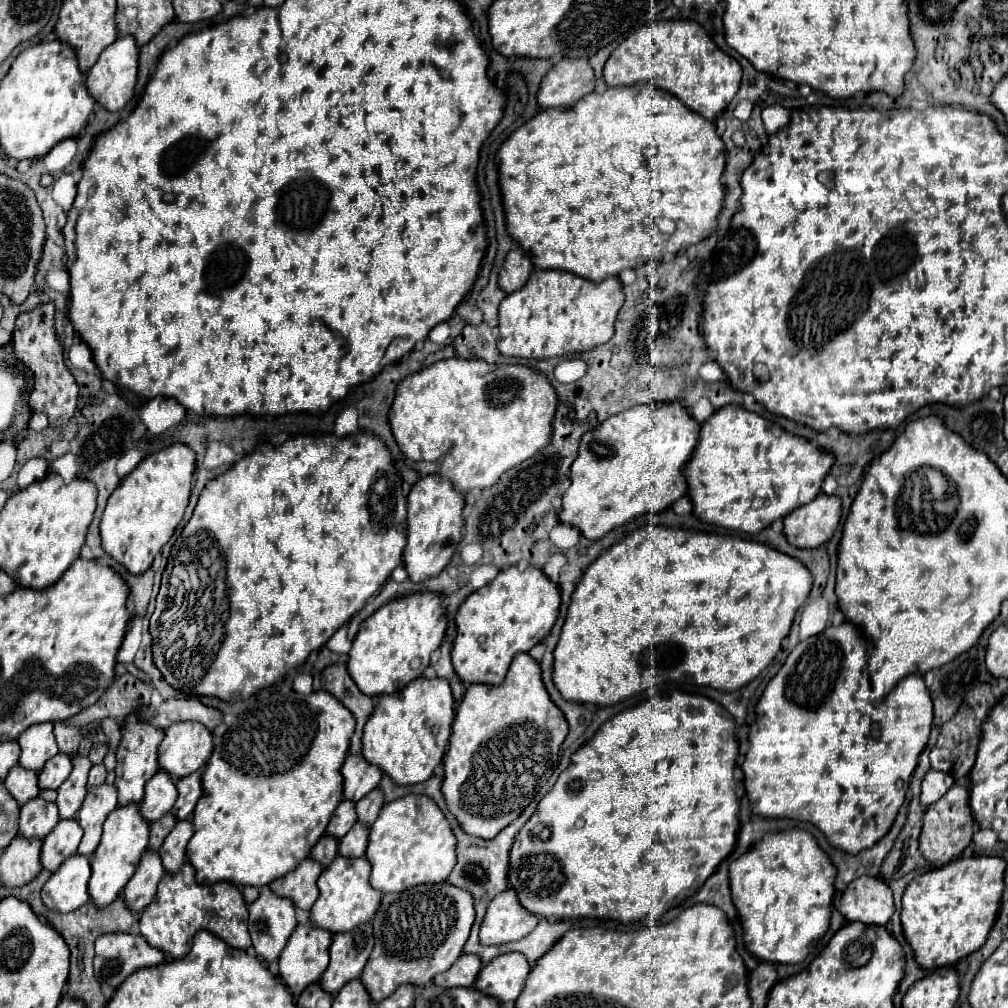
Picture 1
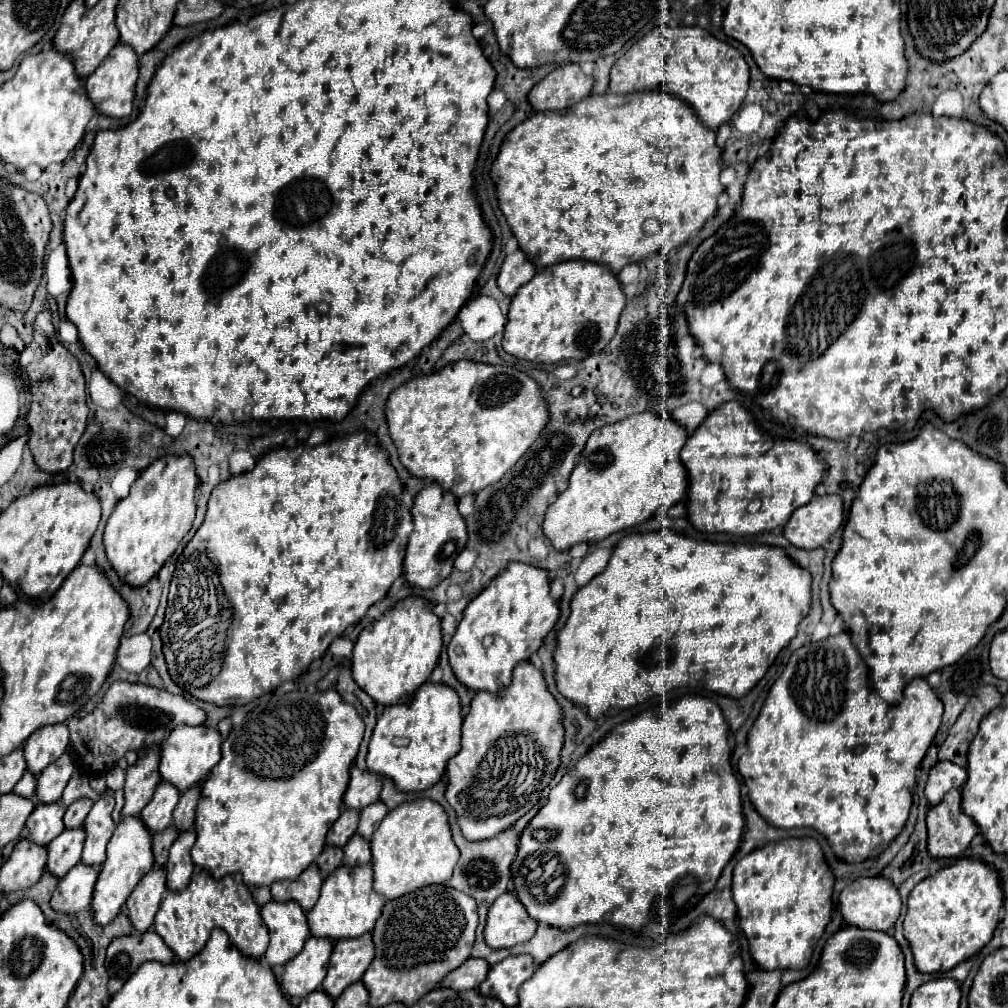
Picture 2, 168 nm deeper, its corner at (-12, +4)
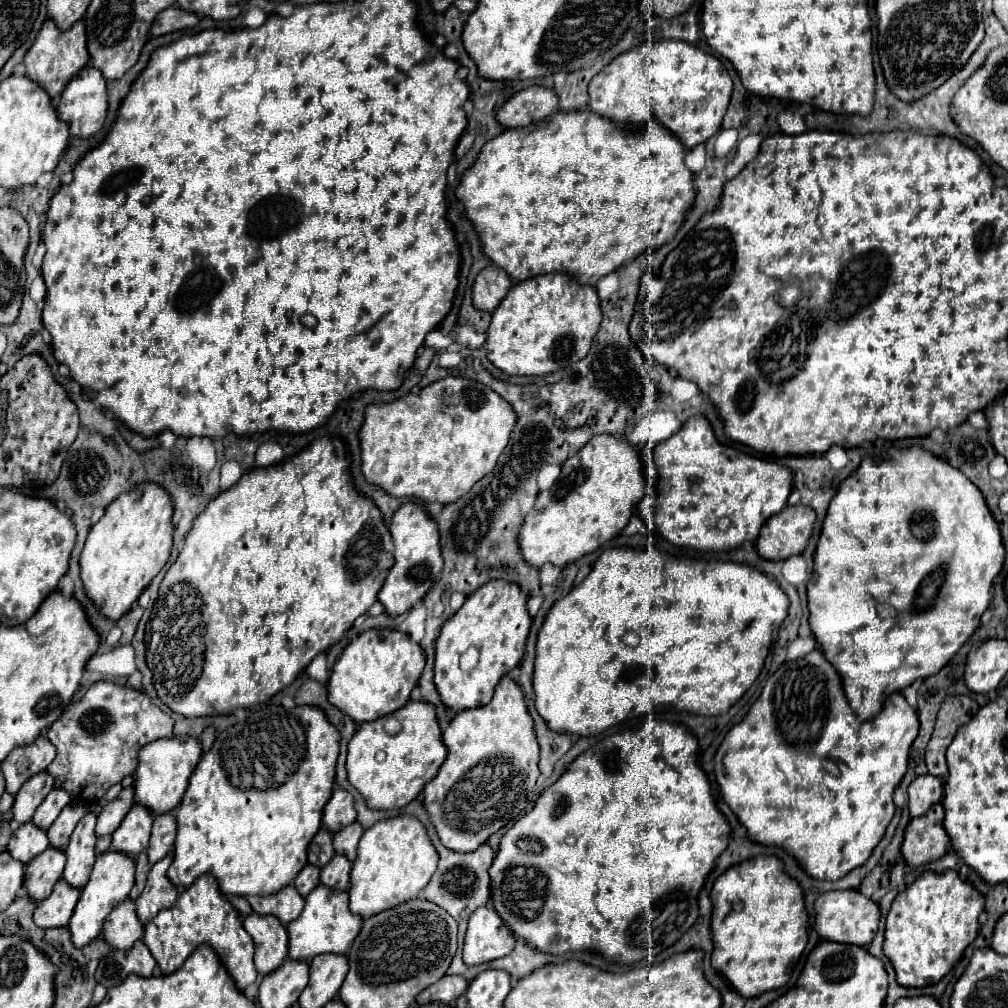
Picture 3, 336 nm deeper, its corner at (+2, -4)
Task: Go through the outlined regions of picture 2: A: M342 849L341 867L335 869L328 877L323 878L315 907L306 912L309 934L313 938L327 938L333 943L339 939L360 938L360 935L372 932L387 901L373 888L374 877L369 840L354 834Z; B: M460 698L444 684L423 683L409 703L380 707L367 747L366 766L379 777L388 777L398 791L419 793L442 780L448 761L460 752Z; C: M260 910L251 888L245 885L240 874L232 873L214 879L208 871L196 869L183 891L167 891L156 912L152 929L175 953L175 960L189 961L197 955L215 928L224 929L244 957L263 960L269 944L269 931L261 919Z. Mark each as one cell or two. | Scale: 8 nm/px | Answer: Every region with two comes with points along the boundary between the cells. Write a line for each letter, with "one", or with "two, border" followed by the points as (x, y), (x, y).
A: two, border (370, 864), (358, 866), (341, 865)
B: one
C: one

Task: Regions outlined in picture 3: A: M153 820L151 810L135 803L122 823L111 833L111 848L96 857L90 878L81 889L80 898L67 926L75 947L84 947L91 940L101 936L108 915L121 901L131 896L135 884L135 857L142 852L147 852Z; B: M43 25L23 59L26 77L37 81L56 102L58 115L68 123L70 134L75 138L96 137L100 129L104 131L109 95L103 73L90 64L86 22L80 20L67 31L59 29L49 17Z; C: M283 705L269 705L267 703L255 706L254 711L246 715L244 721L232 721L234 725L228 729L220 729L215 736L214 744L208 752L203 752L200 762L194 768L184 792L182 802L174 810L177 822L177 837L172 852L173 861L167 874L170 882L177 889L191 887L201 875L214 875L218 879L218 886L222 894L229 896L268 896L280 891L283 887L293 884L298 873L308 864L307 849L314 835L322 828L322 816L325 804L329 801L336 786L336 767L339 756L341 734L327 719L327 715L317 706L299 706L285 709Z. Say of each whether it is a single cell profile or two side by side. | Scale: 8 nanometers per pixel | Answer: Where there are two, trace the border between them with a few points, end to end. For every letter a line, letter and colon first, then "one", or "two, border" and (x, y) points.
A: two, border (111, 848), (116, 852), (125, 853), (129, 857), (134, 858)
B: two, border (89, 64), (84, 66), (69, 81), (55, 101)
C: one

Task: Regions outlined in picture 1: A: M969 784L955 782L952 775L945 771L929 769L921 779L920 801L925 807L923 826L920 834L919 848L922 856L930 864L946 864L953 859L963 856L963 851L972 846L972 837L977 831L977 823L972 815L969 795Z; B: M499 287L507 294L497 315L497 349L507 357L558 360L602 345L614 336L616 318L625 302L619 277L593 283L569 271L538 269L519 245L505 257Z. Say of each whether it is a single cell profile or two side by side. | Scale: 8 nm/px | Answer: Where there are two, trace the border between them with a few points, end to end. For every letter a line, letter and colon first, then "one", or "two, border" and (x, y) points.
A: two, border (955, 782), (940, 798), (925, 808)
B: two, border (534, 267), (525, 283), (507, 294)

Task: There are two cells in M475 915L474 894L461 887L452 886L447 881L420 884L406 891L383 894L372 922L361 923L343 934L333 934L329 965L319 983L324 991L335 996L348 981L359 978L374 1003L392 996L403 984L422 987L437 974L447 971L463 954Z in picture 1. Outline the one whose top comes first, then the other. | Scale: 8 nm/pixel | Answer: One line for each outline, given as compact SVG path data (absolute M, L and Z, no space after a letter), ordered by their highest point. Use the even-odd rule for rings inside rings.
M447 881L420 884L406 891L383 894L382 902L372 920L374 949L359 977L372 1001L379 1003L387 999L403 984L422 987L433 980L437 974L447 971L463 954L463 947L470 936L475 915L474 894L461 887L452 886Z
M372 922L361 923L343 934L333 934L329 965L319 979L324 991L335 996L348 981L358 979L372 954L374 944Z

